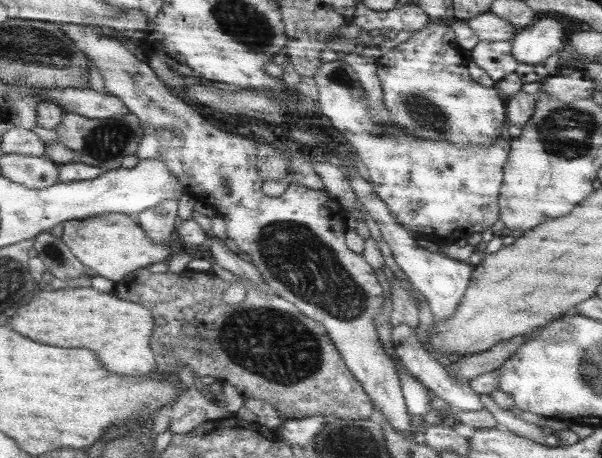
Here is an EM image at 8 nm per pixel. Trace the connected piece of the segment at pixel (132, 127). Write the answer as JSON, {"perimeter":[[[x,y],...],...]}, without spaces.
{"perimeter":[[[71,112],[65,114],[57,126],[60,142],[75,152],[75,163],[92,164],[114,170],[121,167],[127,155],[135,155],[144,136],[141,120],[132,113],[109,119],[89,119],[84,115]]]}

